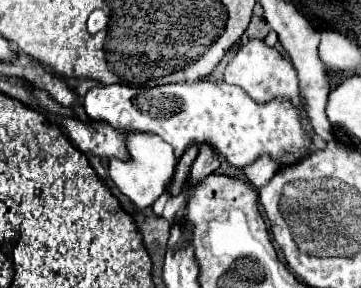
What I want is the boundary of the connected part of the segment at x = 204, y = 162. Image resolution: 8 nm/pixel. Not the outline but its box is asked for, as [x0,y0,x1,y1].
[189,148,219,184]

